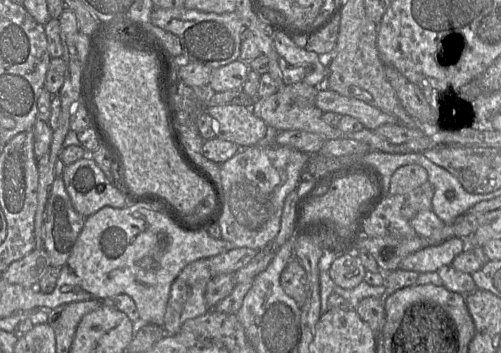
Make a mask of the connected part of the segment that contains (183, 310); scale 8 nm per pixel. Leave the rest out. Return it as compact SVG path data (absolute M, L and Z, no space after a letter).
M199 259L188 264L173 281L163 330L166 336L176 335L190 319L205 314L210 308L205 301L205 290L211 274L208 259Z

